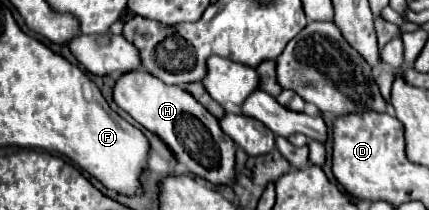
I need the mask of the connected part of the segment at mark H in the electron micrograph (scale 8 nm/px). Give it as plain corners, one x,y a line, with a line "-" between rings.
139,69
127,71
115,81
113,101
147,131
161,137
173,151
179,165
187,171
211,183
231,183
235,179
235,143
223,133
217,117
213,117
187,89
167,85

